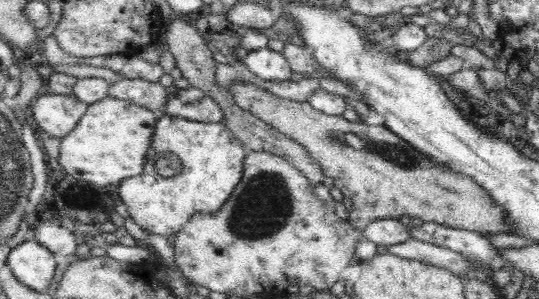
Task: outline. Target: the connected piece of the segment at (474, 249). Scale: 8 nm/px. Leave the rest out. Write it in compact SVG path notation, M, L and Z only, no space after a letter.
M423 222L417 228L411 227L411 237L449 248L469 259L485 262L492 270L502 269L506 264L502 255L496 251L496 247L480 233L473 231L452 228L436 222Z

